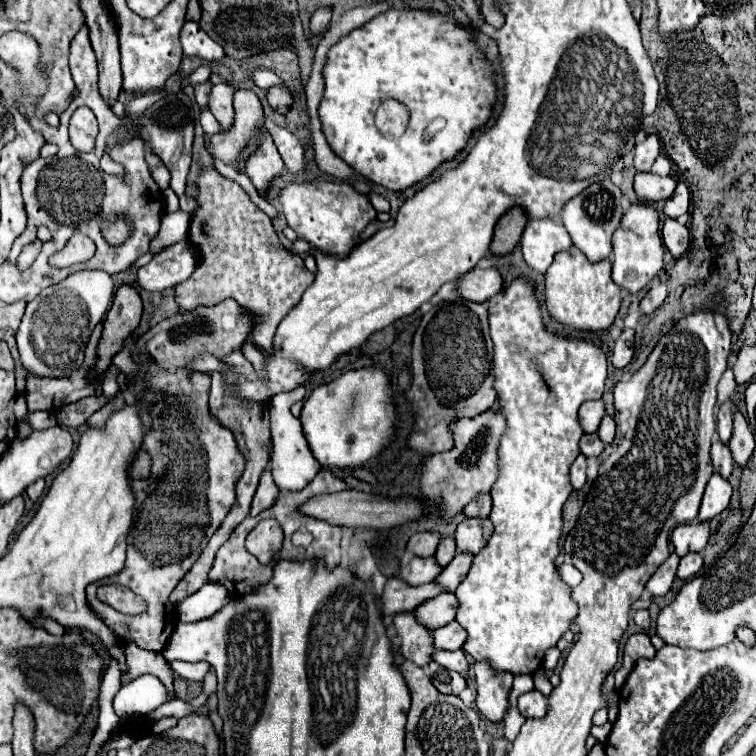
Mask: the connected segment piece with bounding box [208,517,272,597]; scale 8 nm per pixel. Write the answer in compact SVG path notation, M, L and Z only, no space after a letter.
M246 517L230 535L230 539L218 549L208 579L228 589L230 597L240 597L240 583L248 581L248 593L266 585L272 579L272 567L262 567L258 559L244 547L246 535L256 527L260 517Z

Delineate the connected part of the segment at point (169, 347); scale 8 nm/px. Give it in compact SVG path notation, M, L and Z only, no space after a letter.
M226 299L218 305L206 307L200 305L194 311L178 311L176 315L160 321L158 325L154 325L150 331L146 331L136 347L132 349L122 349L118 355L114 355L114 365L126 373L126 377L132 377L138 371L138 365L132 361L130 351L138 349L140 353L148 353L156 359L156 363L160 363L160 367L184 367L186 363L196 361L200 355L214 355L216 359L224 359L234 351L242 351L244 341L248 339L252 329L252 319L250 315L234 301L234 299Z

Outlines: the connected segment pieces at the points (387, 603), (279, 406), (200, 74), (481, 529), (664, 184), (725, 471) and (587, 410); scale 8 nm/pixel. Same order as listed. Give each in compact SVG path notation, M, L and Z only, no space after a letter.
M390 577L384 593L382 593L382 613L384 615L398 615L398 613L410 613L414 611L420 603L440 595L444 589L436 583L426 583L418 587L410 587L398 577Z
M299 386L291 392L282 392L271 398L270 408L270 434L274 439L274 451L272 451L272 475L276 485L282 491L298 491L304 489L320 471L320 463L310 453L310 447L304 439L300 421L290 413L290 407L297 401L304 399L306 390Z
M203 65L184 80L184 82L181 85L181 88L183 89L187 84L196 85L198 83L203 83L210 78L211 74L212 72L209 66Z
M466 519L456 529L456 547L458 551L476 555L484 549L488 539L492 537L492 521L490 519Z
M636 173L634 191L642 203L658 203L668 199L676 189L674 177L658 177L654 173Z
M714 441L710 455L712 455L714 471L720 473L724 479L728 479L732 475L732 469L734 469L734 459L732 459L732 453L730 453L728 445L724 445L720 441Z
M586 401L586 403L582 403L582 407L578 411L578 419L580 419L584 433L596 433L602 417L604 417L602 401Z

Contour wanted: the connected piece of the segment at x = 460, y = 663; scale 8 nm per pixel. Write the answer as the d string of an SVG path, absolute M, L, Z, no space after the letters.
M434 649L430 659L436 661L436 663L440 663L446 669L462 671L462 675L468 673L468 661L466 661L462 649L458 649L458 651L438 651L438 649Z

